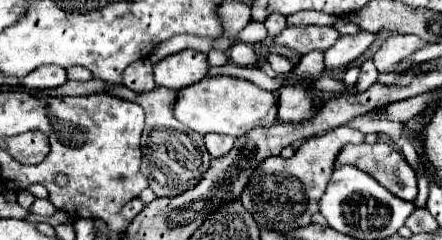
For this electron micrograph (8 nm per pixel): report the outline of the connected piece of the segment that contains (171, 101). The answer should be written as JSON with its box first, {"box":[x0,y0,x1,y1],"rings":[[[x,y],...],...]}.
{"box":[127,87,211,197],"rings":[[[155,87],[147,93],[135,93],[129,91],[127,99],[137,101],[147,115],[143,137],[141,137],[141,151],[143,151],[143,163],[141,173],[151,181],[149,187],[157,197],[171,197],[185,193],[187,189],[193,189],[203,173],[209,169],[211,155],[207,153],[207,147],[203,143],[203,135],[189,131],[183,123],[179,123],[173,115],[173,107],[177,101],[177,93],[167,87]]]}

